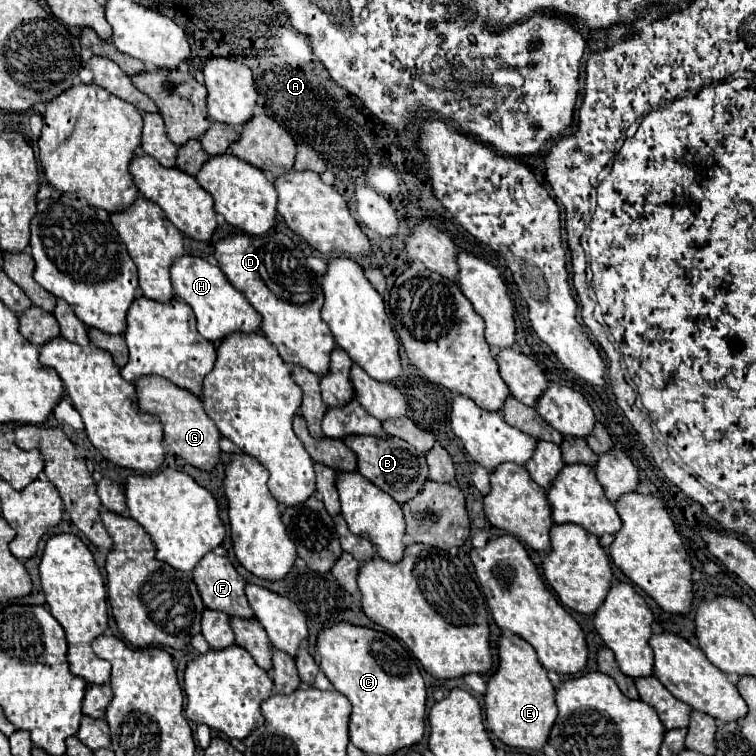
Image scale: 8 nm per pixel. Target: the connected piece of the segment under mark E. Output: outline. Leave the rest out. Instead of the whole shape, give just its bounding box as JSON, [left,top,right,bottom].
[483,635,557,749]

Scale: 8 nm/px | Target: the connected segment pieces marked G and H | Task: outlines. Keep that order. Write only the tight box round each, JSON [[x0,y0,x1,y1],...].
[[135,375,219,471],[171,255,261,343]]

